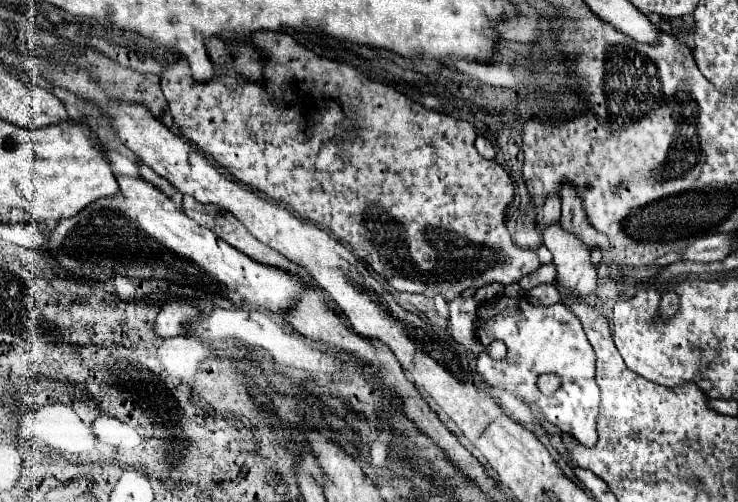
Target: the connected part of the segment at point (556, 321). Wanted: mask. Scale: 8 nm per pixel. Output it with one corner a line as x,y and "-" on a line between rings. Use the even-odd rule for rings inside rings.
504,295
478,315
478,341
490,345
498,339
506,343
508,355
502,361
494,361
488,353
480,353
476,359
478,379
490,387
502,387
516,399
536,405
548,423
556,425
562,433
574,435
582,445
596,445
600,389
594,381
594,349
586,339
580,319
570,313
562,301
546,307
530,303
528,297
-
542,373
554,373
562,381
560,389
552,397
542,395
536,385

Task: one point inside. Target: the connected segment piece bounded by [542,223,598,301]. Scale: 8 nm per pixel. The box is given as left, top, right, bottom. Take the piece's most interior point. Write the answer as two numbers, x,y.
575,274

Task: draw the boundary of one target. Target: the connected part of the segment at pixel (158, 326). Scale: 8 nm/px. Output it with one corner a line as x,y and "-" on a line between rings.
184,299
166,301
154,323
156,337
172,337
184,333
184,323
194,319
196,313
198,309
194,307
194,303
188,303

